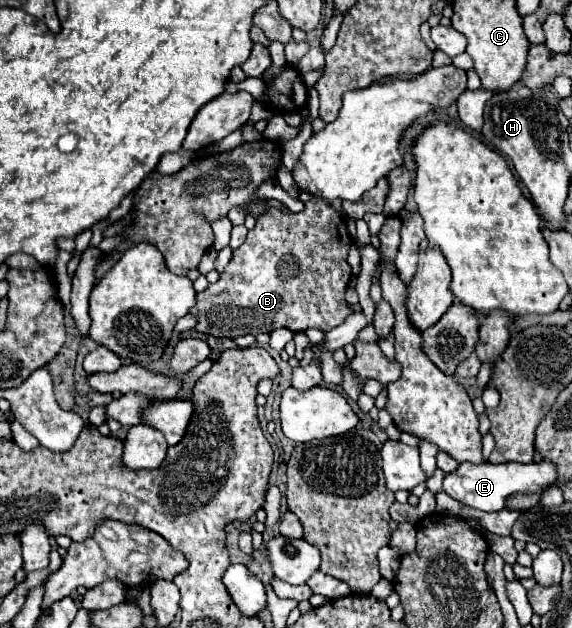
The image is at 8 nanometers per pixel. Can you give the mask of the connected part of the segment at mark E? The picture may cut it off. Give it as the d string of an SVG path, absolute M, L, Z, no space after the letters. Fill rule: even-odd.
M541 460L539 464L537 462L531 462L531 464L491 464L491 462L483 462L483 464L473 464L473 462L461 462L457 466L457 470L445 474L445 480L443 480L443 490L471 506L471 508L477 508L477 510L485 510L485 512L495 512L495 510L501 510L505 506L505 498L509 494L515 494L515 492L537 492L537 490L545 490L547 486L553 486L555 484L555 466L551 462L545 462Z

